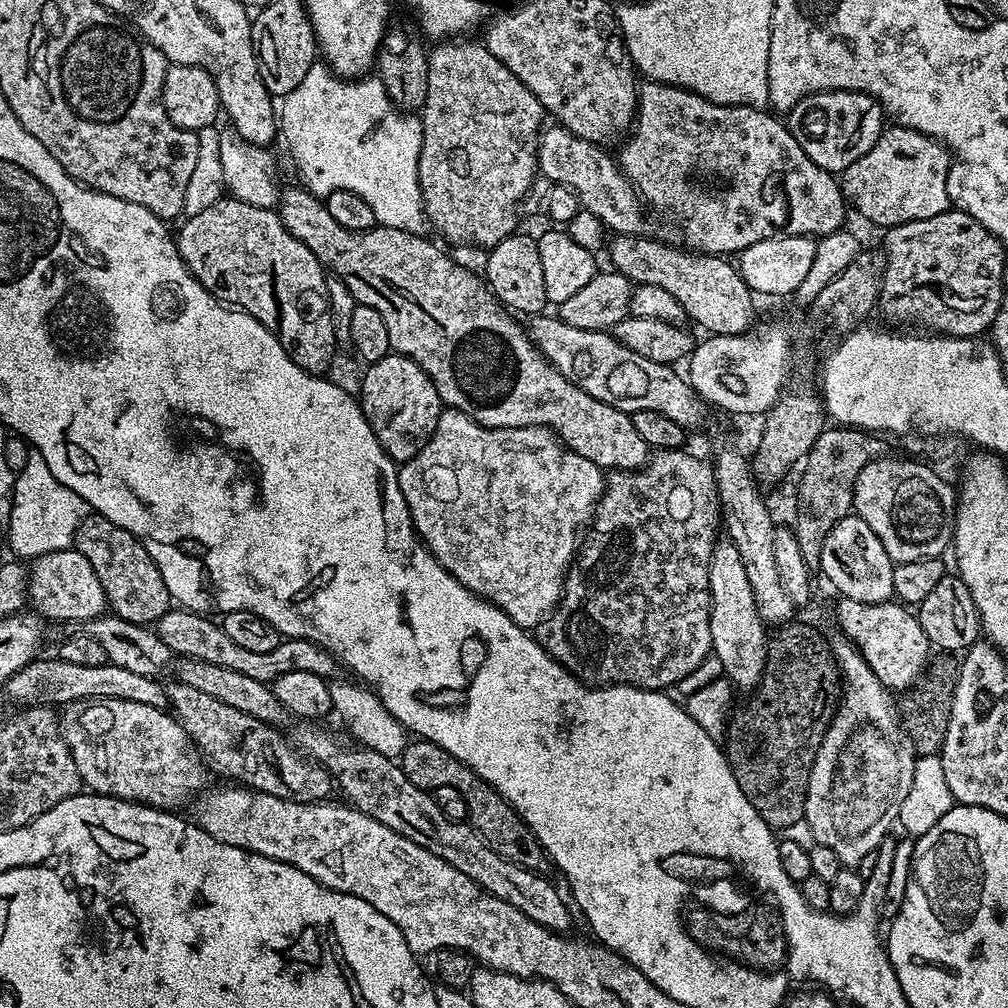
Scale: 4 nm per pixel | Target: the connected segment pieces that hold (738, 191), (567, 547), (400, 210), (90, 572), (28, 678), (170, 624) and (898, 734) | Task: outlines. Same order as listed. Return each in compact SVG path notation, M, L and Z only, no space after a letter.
M644 82L638 88L636 111L630 131L623 137L619 148L618 163L620 170L631 180L633 188L640 194L641 201L651 211L653 208L654 211L661 212L664 216L669 216L674 223L680 224L681 230L684 231L684 240L689 244L685 245L697 253L711 254L713 256L732 254L728 252L739 254L750 246L754 246L754 242L762 242L766 238L774 238L775 236L810 236L819 238L845 227L844 208L846 209L846 201L839 179L822 166L815 164L806 154L806 150L802 150L802 146L798 146L798 142L792 136L787 123L783 119L777 118L771 111L747 108L746 106L715 104L698 94L687 92L684 88L675 88L669 84Z
M451 410L441 411L434 434L426 442L426 446L422 446L422 450L414 458L399 465L398 475L402 498L412 515L412 525L416 527L417 536L423 540L432 557L462 586L466 586L475 596L489 600L494 607L502 609L519 628L525 630L535 629L560 603L564 578L572 567L578 551L578 541L596 512L596 503L600 501L606 483L602 469L570 450L551 428L487 428L474 422L474 418Z
M317 62L306 70L306 78L290 90L278 104L278 132L288 143L292 164L300 175L299 183L313 196L326 198L334 190L350 190L358 194L374 210L381 228L423 233L426 228L424 203L418 182L418 158L422 150L424 126L421 117L395 108L382 86L379 75L348 79L335 75L327 63Z
M75 547L58 550L54 554L42 554L31 561L28 570L28 599L31 607L45 621L81 620L87 622L105 615L108 599L94 574L94 566Z
M37 658L29 662L25 668L18 670L18 674L10 677L2 686L2 692L5 692L16 706L57 706L56 704L72 704L75 700L79 702L91 702L93 700L125 700L126 702L142 702L146 706L167 709L170 701L168 690L159 679L134 674L134 670L122 670L122 666L114 666L107 663L102 666L73 666L71 662L59 658L53 660L44 660Z
M173 606L168 609L162 619L156 621L154 631L162 638L162 642L166 642L166 646L170 646L170 650L177 657L189 656L190 658L198 658L202 662L214 662L214 666L226 666L226 670L238 670L238 674L246 674L246 678L254 678L254 682L262 682L266 685L271 685L272 681L277 680L282 674L290 674L290 670L306 670L310 674L318 674L325 678L336 678L341 675L339 672L342 672L342 668L338 661L326 649L314 642L284 638L281 639L278 646L274 646L274 650L266 650L266 654L254 654L242 646L237 646L224 633L223 627L217 621L215 624L212 620L215 619L199 612L190 612L186 608Z
M843 638L833 639L831 641L832 656L836 660L836 667L839 675L842 677L842 695L839 697L838 703L835 705L832 713L832 722L829 724L826 734L822 738L820 748L816 752L815 758L812 759L812 773L810 774L810 782L808 783L808 793L806 794L806 802L804 803L804 820L808 828L812 831L812 840L822 846L830 846L830 850L834 850L834 854L838 854L841 865L844 866L860 866L864 859L867 861L869 857L875 853L886 837L888 832L897 823L900 815L900 807L906 798L906 794L910 794L910 781L914 778L914 766L917 762L917 755L912 750L910 738L902 730L902 721L898 715L898 704L894 699L893 693L885 688L884 683L874 674L874 670L870 670L870 666L862 658L862 654L850 643L849 640Z

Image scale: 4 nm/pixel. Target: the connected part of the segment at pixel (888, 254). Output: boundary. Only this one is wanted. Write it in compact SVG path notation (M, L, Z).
M949 210L942 214L934 214L934 218L922 218L914 222L899 224L887 229L883 235L884 248L882 247L882 256L884 259L884 277L880 283L879 315L884 315L888 320L909 320L912 324L921 324L924 327L921 329L941 336L976 338L991 329L994 318L1002 306L1002 294L1006 290L1006 284L1004 284L1004 252L1006 252L1006 246L998 238L994 238L994 234L990 234L990 230L986 230L986 226L982 226L982 222L970 218L970 214L965 212Z

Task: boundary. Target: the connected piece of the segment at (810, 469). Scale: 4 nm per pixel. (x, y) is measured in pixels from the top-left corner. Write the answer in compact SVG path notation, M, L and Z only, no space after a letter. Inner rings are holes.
M843 426L825 427L815 439L802 464L804 470L798 484L794 523L798 546L809 570L819 569L826 534L830 534L830 530L834 530L834 526L853 511L853 490L858 474L871 461L883 459L889 453L883 440L883 437L864 429Z

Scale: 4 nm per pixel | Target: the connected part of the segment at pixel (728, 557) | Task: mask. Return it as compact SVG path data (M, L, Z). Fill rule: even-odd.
M727 538L717 539L712 548L712 557L708 567L710 574L710 638L711 655L716 656L723 675L732 683L733 689L748 688L755 690L766 666L769 633L764 619L758 614L754 602L754 590L746 578L746 569L742 567L742 554Z

